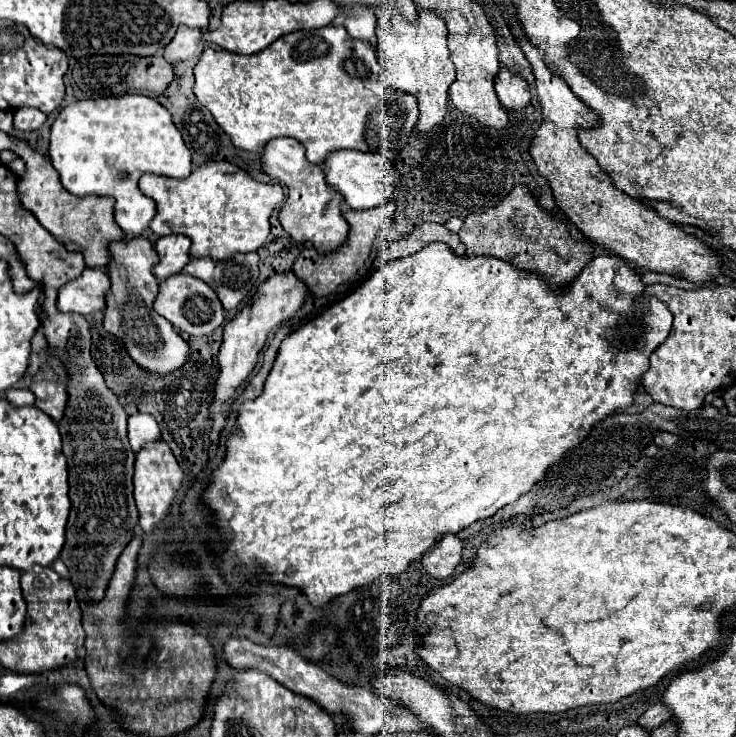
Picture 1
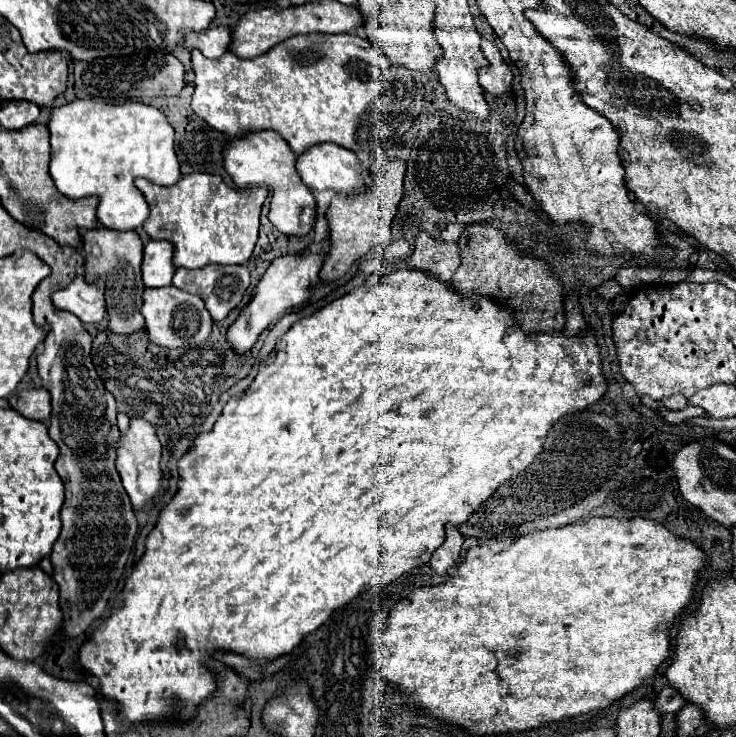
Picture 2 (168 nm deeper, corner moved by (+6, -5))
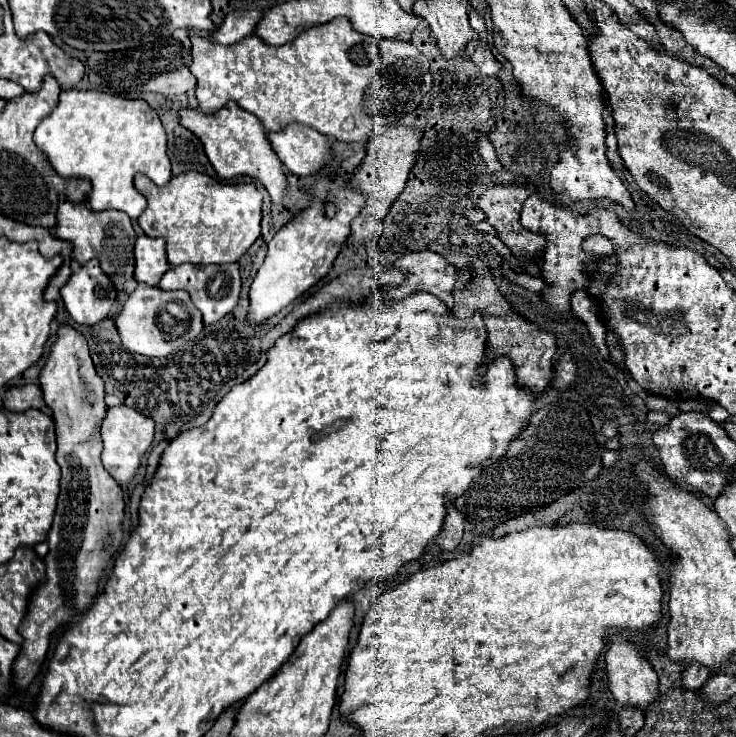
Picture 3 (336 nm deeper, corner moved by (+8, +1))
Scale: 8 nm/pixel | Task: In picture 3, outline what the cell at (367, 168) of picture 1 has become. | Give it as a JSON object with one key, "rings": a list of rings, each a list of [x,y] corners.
{"rings":[[[301,123],[287,125],[287,129],[281,131],[269,131],[267,141],[283,167],[299,177],[319,171],[331,157],[325,135]]]}

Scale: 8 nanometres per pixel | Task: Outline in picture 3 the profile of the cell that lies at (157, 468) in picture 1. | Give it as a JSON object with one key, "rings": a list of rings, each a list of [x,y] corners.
{"rings":[[[127,405],[109,407],[107,415],[103,419],[103,425],[101,425],[101,437],[105,443],[103,455],[101,455],[105,469],[113,475],[113,479],[117,483],[129,483],[133,479],[133,475],[137,473],[143,453],[153,443],[153,419],[137,413],[135,409],[127,407]]]}

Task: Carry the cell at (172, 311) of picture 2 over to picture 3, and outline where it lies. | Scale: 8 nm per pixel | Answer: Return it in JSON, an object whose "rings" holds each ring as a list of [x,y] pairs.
{"rings":[[[141,283],[129,295],[113,323],[119,331],[121,343],[131,353],[139,353],[151,359],[163,359],[177,353],[185,343],[197,339],[203,331],[201,313],[191,303],[185,291],[163,291],[159,287],[149,287]]]}

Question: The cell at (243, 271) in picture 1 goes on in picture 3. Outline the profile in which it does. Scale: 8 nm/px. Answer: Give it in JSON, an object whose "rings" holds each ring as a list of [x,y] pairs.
{"rings":[[[179,265],[171,267],[159,281],[159,287],[165,291],[177,291],[183,289],[189,293],[193,305],[201,311],[203,325],[209,327],[223,319],[227,313],[231,313],[237,307],[239,301],[239,289],[241,289],[241,277],[239,277],[239,265],[209,265],[209,267],[193,267],[193,265]]]}

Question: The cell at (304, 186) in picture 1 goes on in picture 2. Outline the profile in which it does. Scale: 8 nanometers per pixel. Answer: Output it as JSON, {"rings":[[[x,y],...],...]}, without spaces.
{"rings":[[[261,131],[241,139],[235,139],[227,145],[225,151],[225,169],[237,185],[263,185],[271,189],[271,209],[269,221],[289,237],[305,237],[317,217],[317,201],[311,189],[301,181],[297,173],[297,155],[291,151],[289,143],[275,131]]]}

